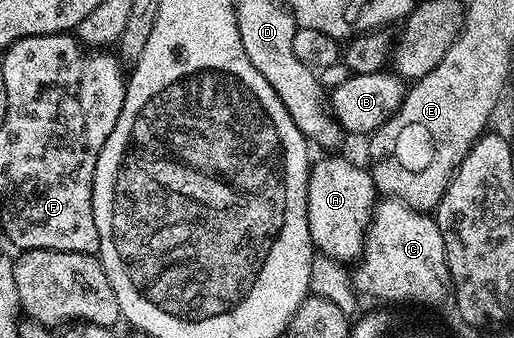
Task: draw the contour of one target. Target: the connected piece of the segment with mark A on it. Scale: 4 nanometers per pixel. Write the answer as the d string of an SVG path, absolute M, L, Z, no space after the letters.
M336 153L331 155L334 155L331 159L322 159L319 163L317 160L310 168L310 180L306 186L308 229L310 240L319 252L338 263L350 265L361 260L376 206L376 190L371 172L365 166L357 167L352 160L340 159Z

